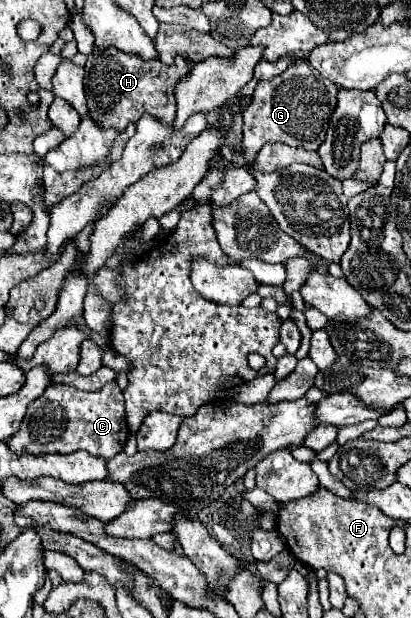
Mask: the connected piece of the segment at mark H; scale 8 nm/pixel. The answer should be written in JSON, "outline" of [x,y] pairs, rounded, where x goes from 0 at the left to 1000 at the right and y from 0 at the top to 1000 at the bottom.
{"outline":[[[226,79],[226,86],[212,92],[212,125],[207,125],[207,144],[212,144],[212,170],[221,193],[241,196],[241,202],[275,206],[285,212],[299,212],[314,199],[333,199],[348,183],[363,183],[397,199],[421,199],[426,193],[426,157],[421,141],[426,134],[460,118],[460,102],[445,92],[426,95],[431,105],[411,108],[392,99],[348,99],[328,89],[309,89],[290,79]]]}

